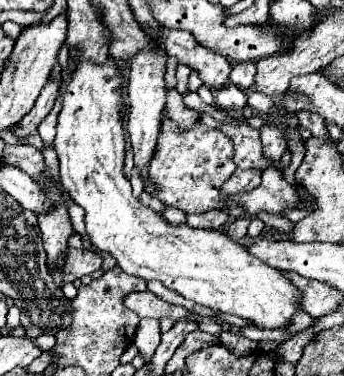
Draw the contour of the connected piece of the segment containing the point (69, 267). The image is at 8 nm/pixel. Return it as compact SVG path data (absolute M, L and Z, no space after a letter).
M70 248L68 258L62 264L64 282L74 282L76 278L80 278L84 274L92 274L92 272L100 270L100 266L102 266L102 256L98 252Z

